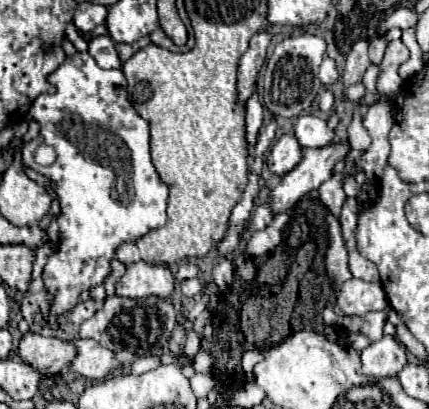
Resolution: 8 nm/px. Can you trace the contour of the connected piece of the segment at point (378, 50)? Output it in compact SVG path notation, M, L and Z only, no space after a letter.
M376 37L372 43L370 43L370 61L374 65L378 65L382 61L382 55L385 54L386 50L386 41L384 37Z

